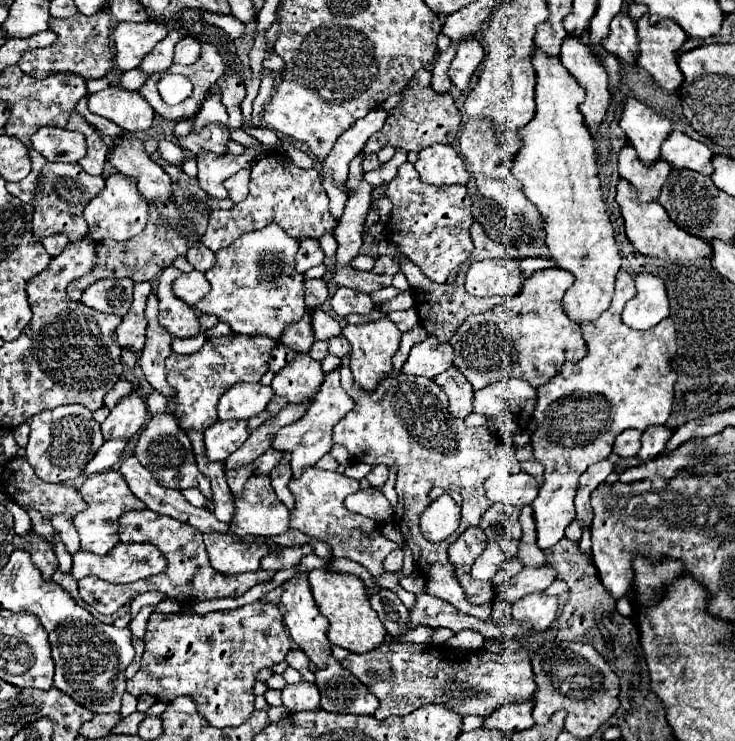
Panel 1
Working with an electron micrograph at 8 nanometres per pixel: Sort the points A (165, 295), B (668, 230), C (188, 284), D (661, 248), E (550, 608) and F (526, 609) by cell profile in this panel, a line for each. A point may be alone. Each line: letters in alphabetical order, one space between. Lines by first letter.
A
B D
C
E F

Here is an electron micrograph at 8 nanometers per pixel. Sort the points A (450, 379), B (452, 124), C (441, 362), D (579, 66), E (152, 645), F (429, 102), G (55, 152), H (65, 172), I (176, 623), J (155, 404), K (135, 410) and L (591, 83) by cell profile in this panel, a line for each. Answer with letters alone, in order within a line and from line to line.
A
B F
C
D L
E I
G
H
J
K

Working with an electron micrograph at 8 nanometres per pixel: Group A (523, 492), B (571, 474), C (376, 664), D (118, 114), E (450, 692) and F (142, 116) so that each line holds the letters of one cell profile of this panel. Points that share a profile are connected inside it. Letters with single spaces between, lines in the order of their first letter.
A
B
C E
D F

